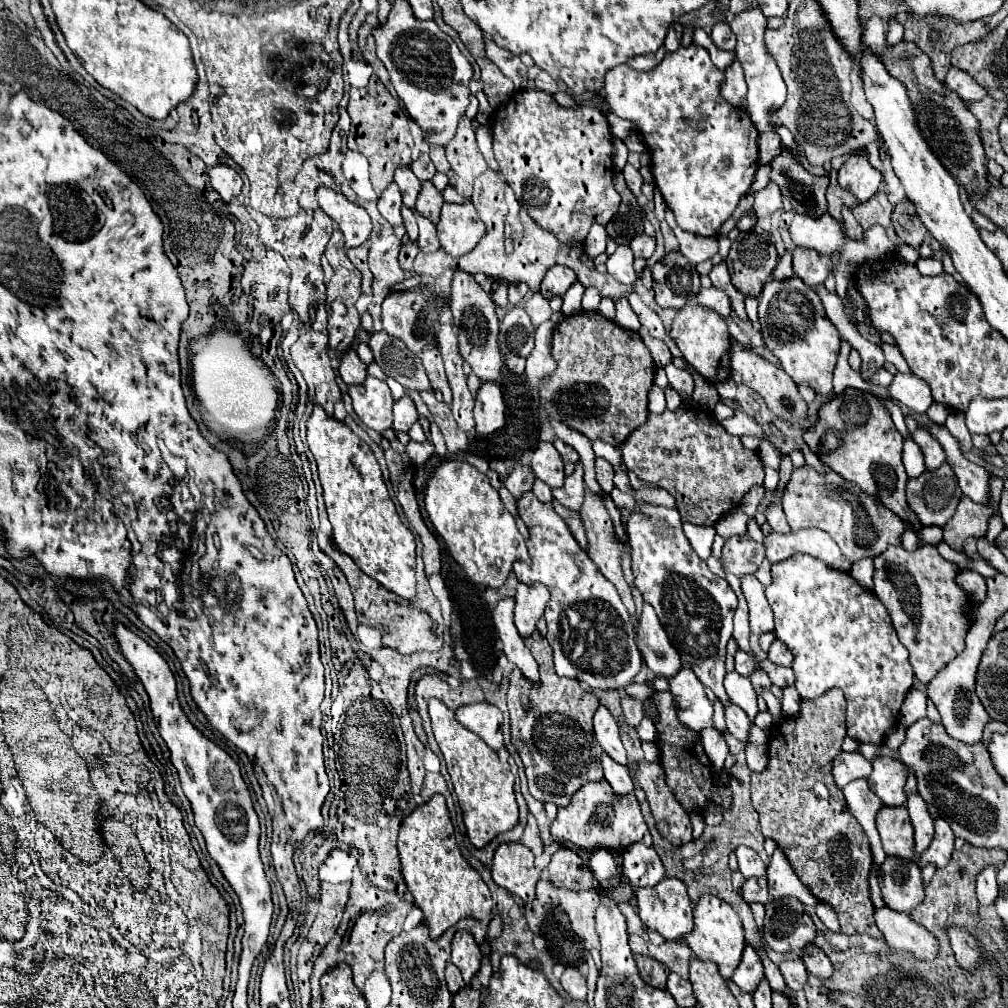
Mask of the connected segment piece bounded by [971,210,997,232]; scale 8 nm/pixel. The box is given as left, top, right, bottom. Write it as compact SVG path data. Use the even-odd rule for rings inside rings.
M975 210L975 212L971 214L971 218L973 218L973 222L977 224L977 228L981 228L981 230L989 230L989 232L993 232L993 230L997 230L997 226L995 226L995 222L993 222L991 218L987 218L985 214L981 214L979 210Z

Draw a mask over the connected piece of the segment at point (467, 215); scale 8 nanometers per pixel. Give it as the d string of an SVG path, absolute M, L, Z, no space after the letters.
M471 202L443 204L437 234L443 250L449 256L461 256L477 246L479 238L485 234L485 224L477 216L477 210Z

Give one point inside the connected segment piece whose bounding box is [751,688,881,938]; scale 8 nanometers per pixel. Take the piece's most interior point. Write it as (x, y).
(828, 850)

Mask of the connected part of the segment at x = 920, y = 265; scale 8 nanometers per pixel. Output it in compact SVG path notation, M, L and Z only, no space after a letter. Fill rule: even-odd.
M921 258L921 260L915 262L915 266L917 266L917 270L919 270L921 274L927 274L927 276L937 276L937 274L943 272L941 262L935 260L935 258L927 258L927 260Z

